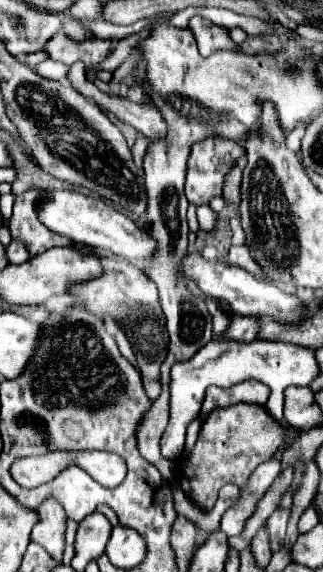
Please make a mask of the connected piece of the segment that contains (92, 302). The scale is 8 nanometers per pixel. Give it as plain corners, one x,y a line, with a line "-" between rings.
101,256
101,266
103,266
101,276
91,278
89,282
83,282
83,284
69,286
69,294
83,298
83,304
89,312
97,314
99,318
111,318
113,322
117,322
123,328
123,332
127,334
131,348
137,356
137,362
143,370
145,392
149,394
149,400
153,402
161,394
159,358
165,356
167,346
169,346
169,334
165,328
163,310
159,306
157,286
149,280
149,276
143,270
139,270
135,264
131,264
127,260

